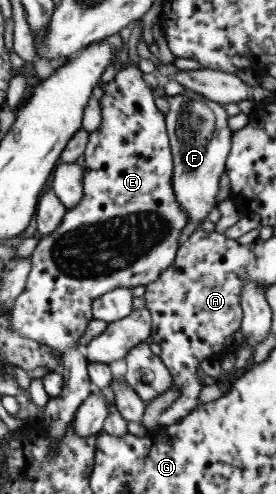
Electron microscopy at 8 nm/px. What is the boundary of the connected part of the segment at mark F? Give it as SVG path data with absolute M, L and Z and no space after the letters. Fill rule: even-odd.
M186 87L184 93L166 97L169 103L165 124L169 135L173 159L172 187L178 205L184 209L189 221L200 222L217 206L220 177L231 150L232 134L224 104L202 99Z

